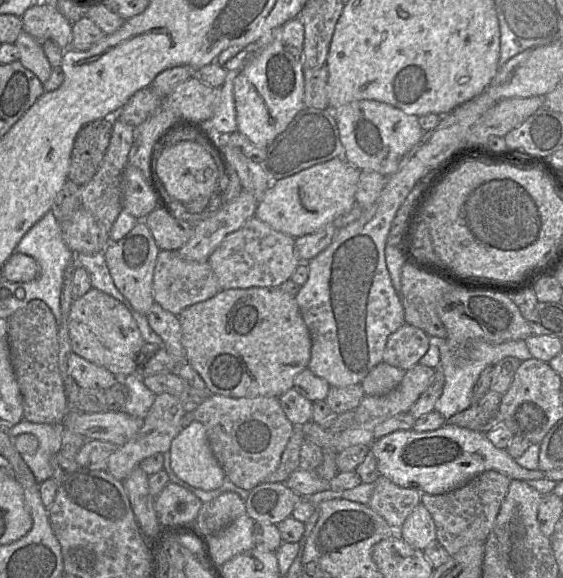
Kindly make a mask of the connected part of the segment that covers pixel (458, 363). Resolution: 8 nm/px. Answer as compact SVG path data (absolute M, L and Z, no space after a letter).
M431 337L430 344L440 349L440 368L445 376L443 392L437 400L434 410L439 412L446 420L468 409L473 404L473 388L485 368L494 366L506 357L514 357L521 362L532 358L525 340L507 341L493 345L486 342L473 342L465 349L450 349L446 339Z

